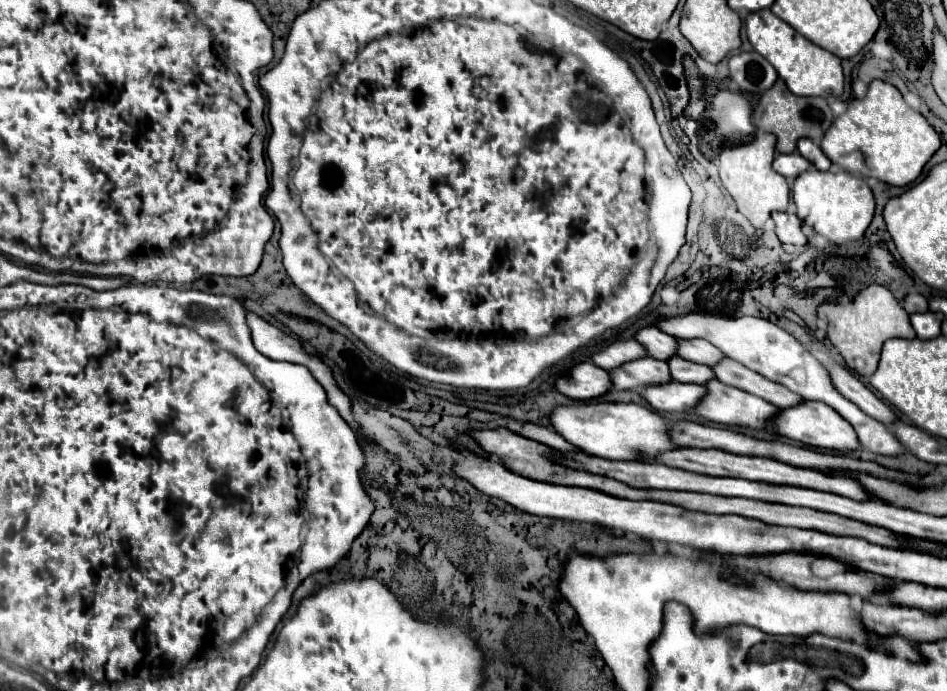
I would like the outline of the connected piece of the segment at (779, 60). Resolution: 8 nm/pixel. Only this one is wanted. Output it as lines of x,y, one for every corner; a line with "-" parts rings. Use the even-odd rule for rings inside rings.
761,9
755,13
749,13
745,19
747,37
757,53
761,53
779,73
779,77
787,83
787,87
795,95
817,95
827,97
835,95
839,97
843,93
843,69
841,59
833,53
817,47
803,35
799,35
791,25
781,21
777,15
773,15
769,9

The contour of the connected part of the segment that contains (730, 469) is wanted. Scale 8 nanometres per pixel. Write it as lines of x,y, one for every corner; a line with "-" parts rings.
683,447
677,451
669,451
659,457
661,463
669,467
679,467
685,471
693,473
705,473
713,477
741,477
749,481
765,481
765,483
777,483
777,485
795,485
795,487
807,487
807,489
821,489
827,493
837,493
841,497
851,497
857,501
869,499
869,495
863,491
861,485
857,485
853,479
841,479
841,477
829,477
827,473
815,471
815,469
801,469
793,467
787,463
781,463
777,459
769,457
749,457
749,455
735,455
735,453
725,453
721,449
691,449

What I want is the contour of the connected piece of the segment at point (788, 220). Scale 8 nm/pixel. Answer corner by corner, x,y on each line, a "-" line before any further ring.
773,213
775,231
781,243
793,243
793,245
807,245
807,237
801,231
801,221
797,215
789,213

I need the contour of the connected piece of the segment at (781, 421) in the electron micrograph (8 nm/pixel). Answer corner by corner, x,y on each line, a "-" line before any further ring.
805,401
799,407
783,409
781,415
777,415
777,421
771,423
773,431
779,435
785,435
789,439
801,441
811,447
821,447
821,449
837,449
837,451
857,451
861,449
861,443
857,439
857,433
853,431
851,423
845,421
837,411
829,409
825,403
819,401

